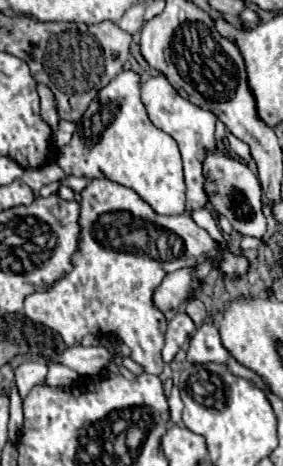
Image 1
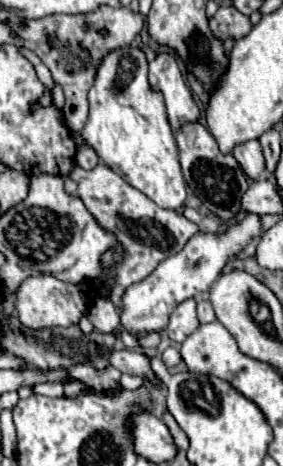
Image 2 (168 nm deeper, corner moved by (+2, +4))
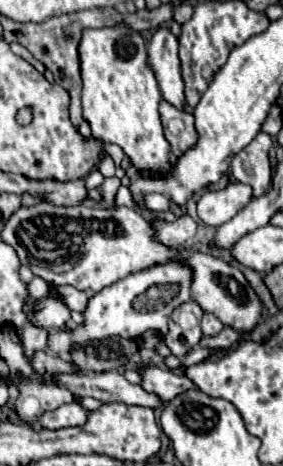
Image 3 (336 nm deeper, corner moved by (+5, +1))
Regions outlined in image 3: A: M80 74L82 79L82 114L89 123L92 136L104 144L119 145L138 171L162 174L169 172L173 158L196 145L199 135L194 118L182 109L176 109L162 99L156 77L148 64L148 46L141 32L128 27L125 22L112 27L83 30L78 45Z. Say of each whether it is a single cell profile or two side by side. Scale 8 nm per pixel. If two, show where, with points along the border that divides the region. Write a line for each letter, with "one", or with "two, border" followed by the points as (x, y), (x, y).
A: two, border (162, 99), (158, 103), (158, 114), (164, 138), (168, 142), (170, 152), (174, 157)

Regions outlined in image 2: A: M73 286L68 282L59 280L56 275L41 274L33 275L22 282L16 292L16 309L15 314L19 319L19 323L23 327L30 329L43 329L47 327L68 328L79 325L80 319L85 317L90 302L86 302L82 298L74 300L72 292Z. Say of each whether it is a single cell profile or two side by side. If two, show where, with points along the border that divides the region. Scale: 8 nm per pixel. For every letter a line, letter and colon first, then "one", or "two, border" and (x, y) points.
A: one

